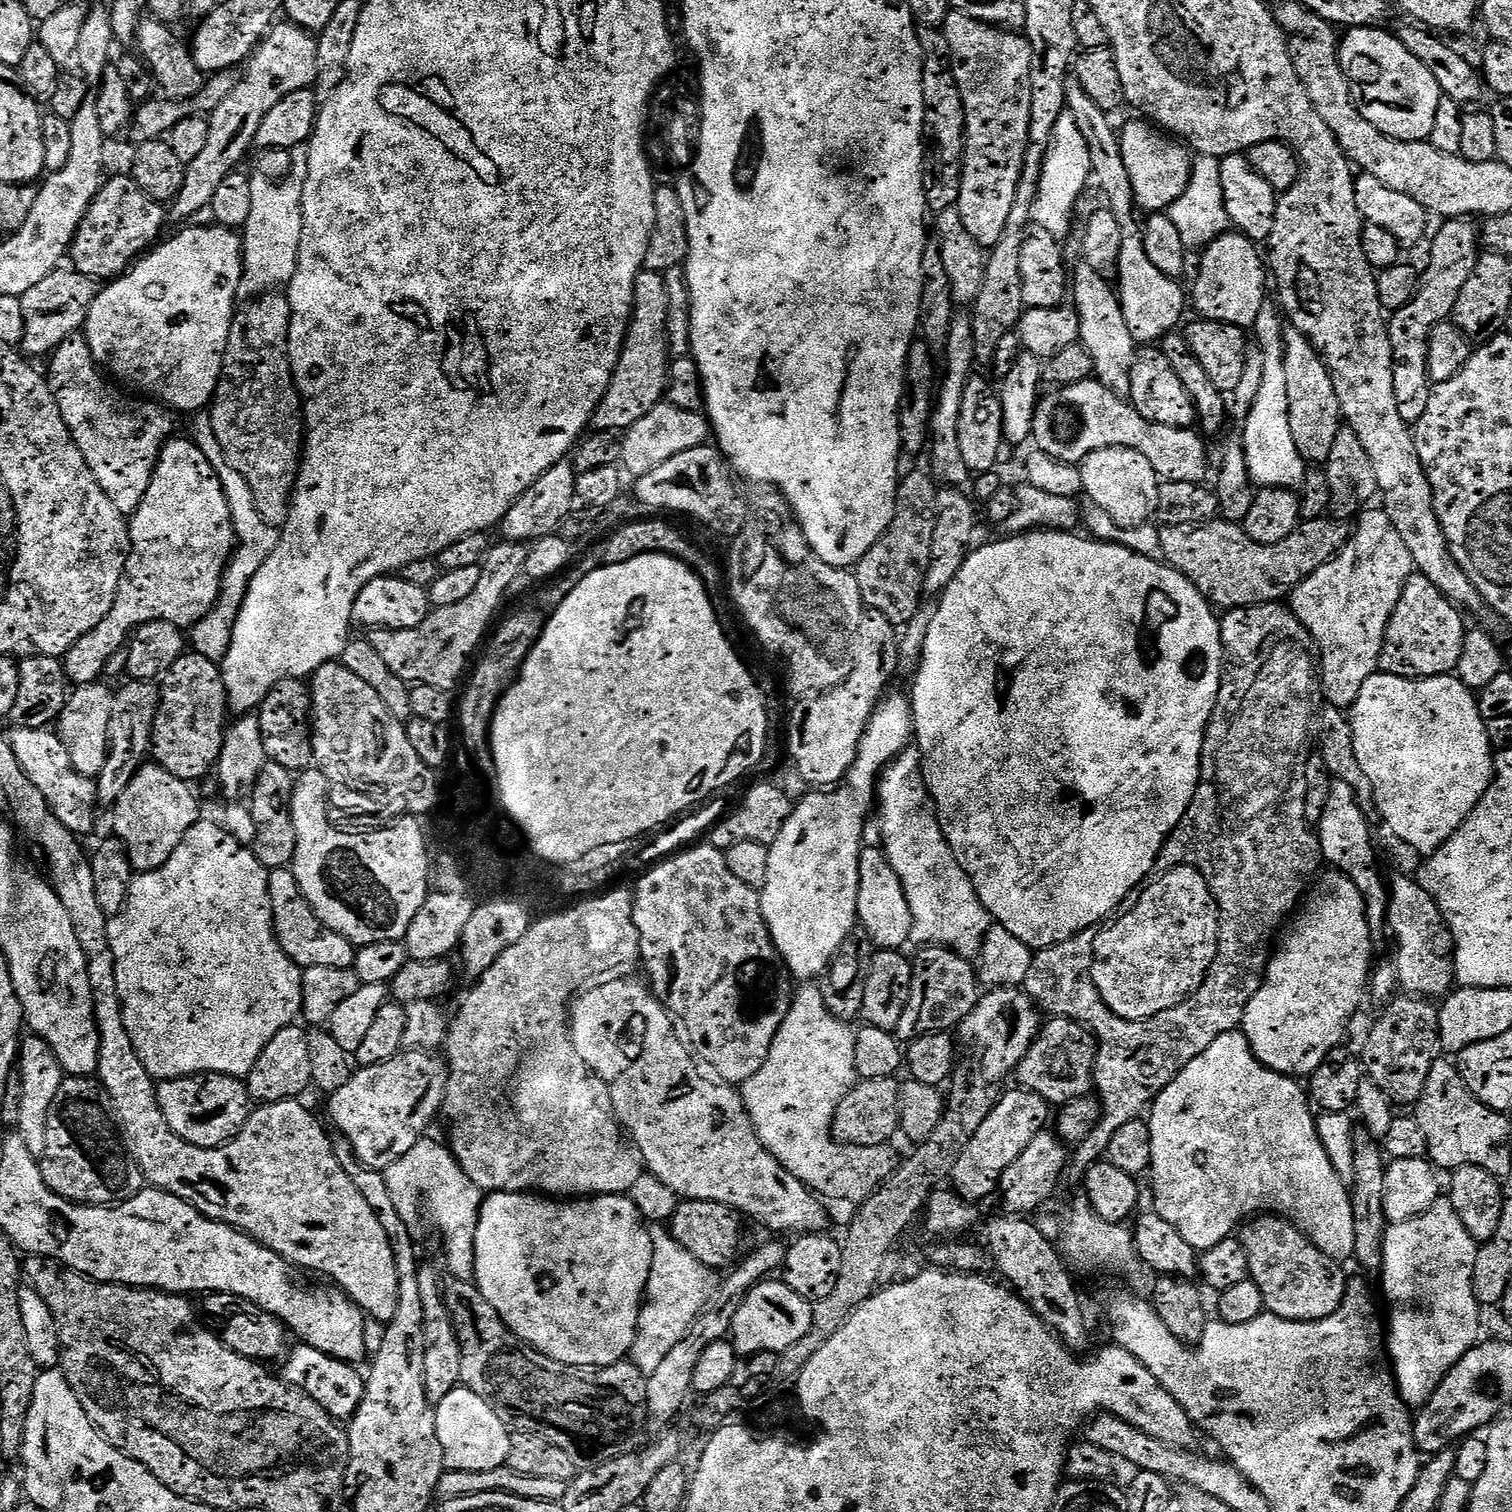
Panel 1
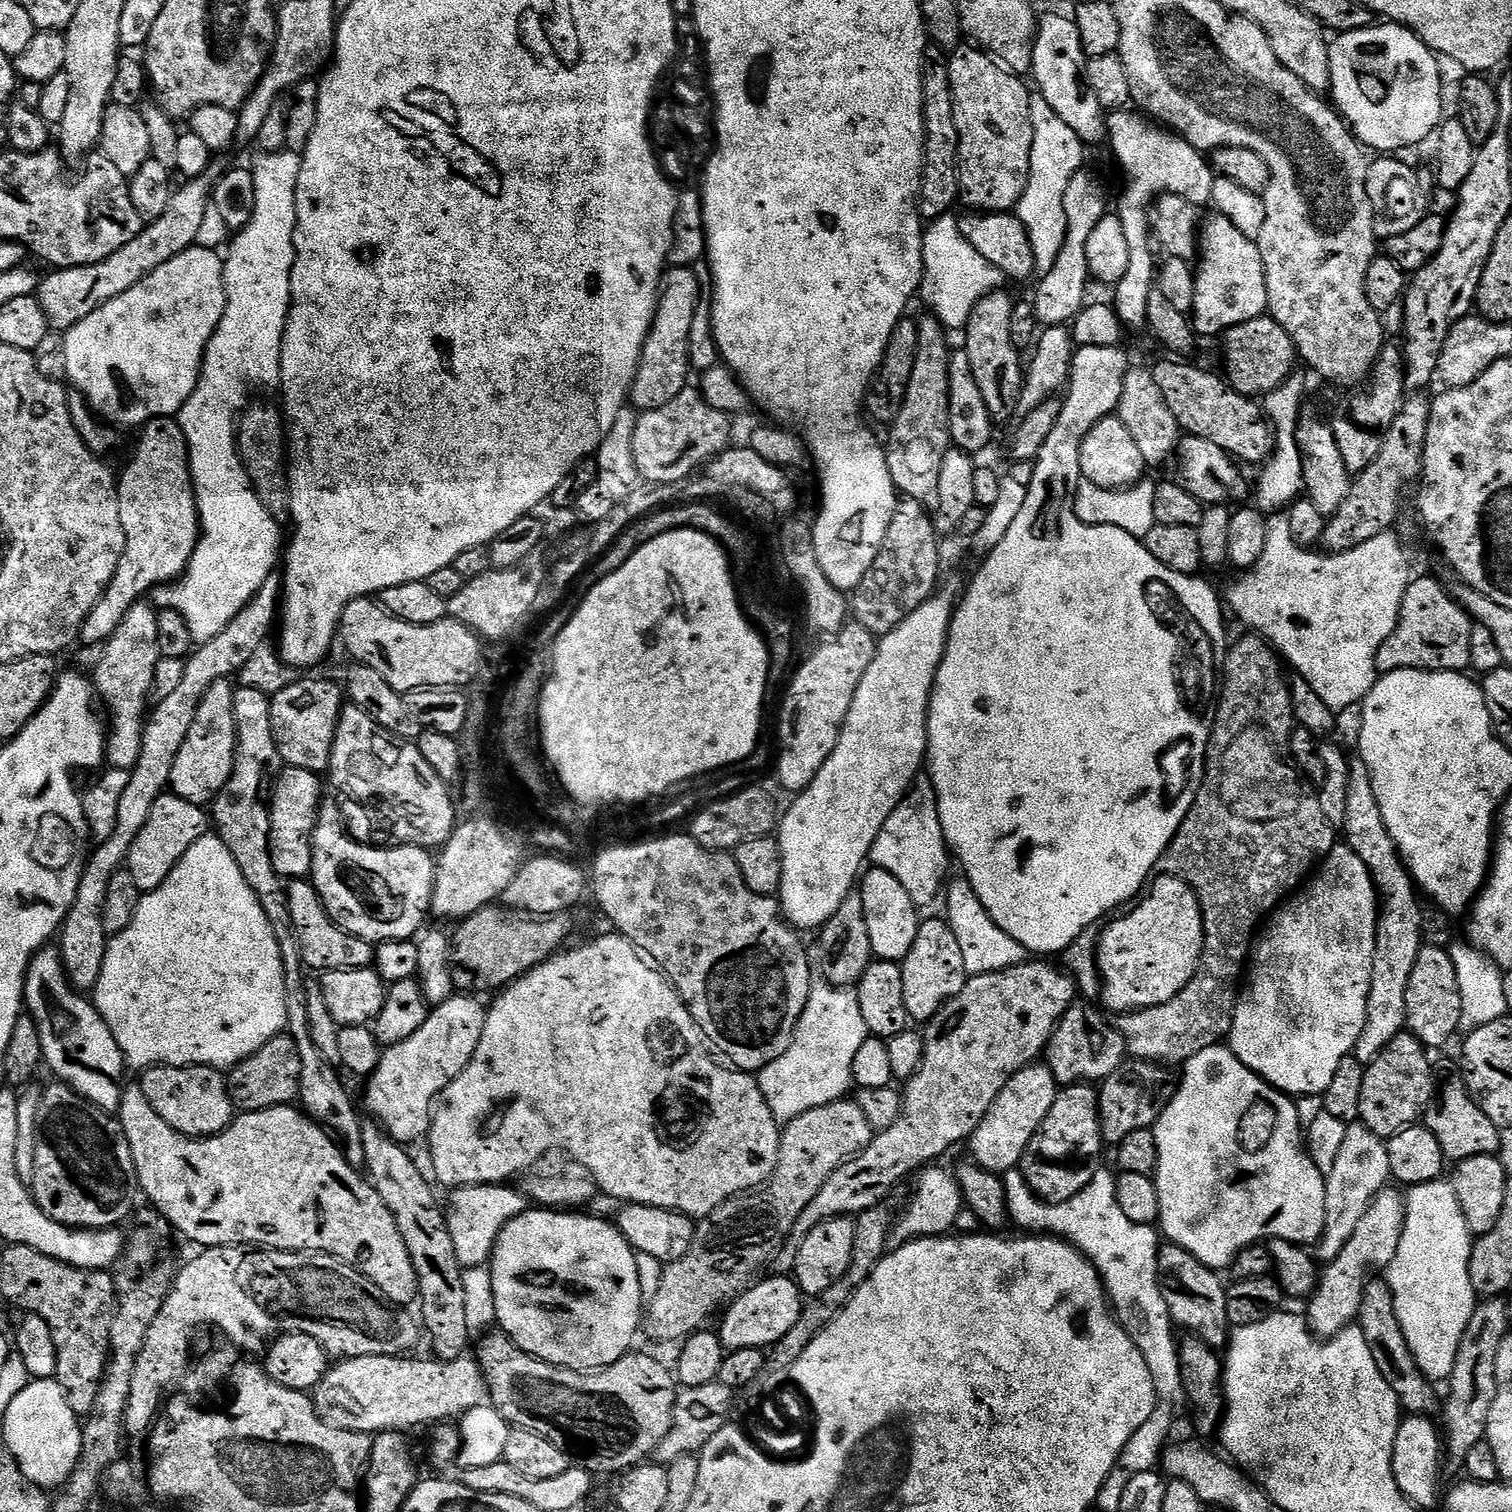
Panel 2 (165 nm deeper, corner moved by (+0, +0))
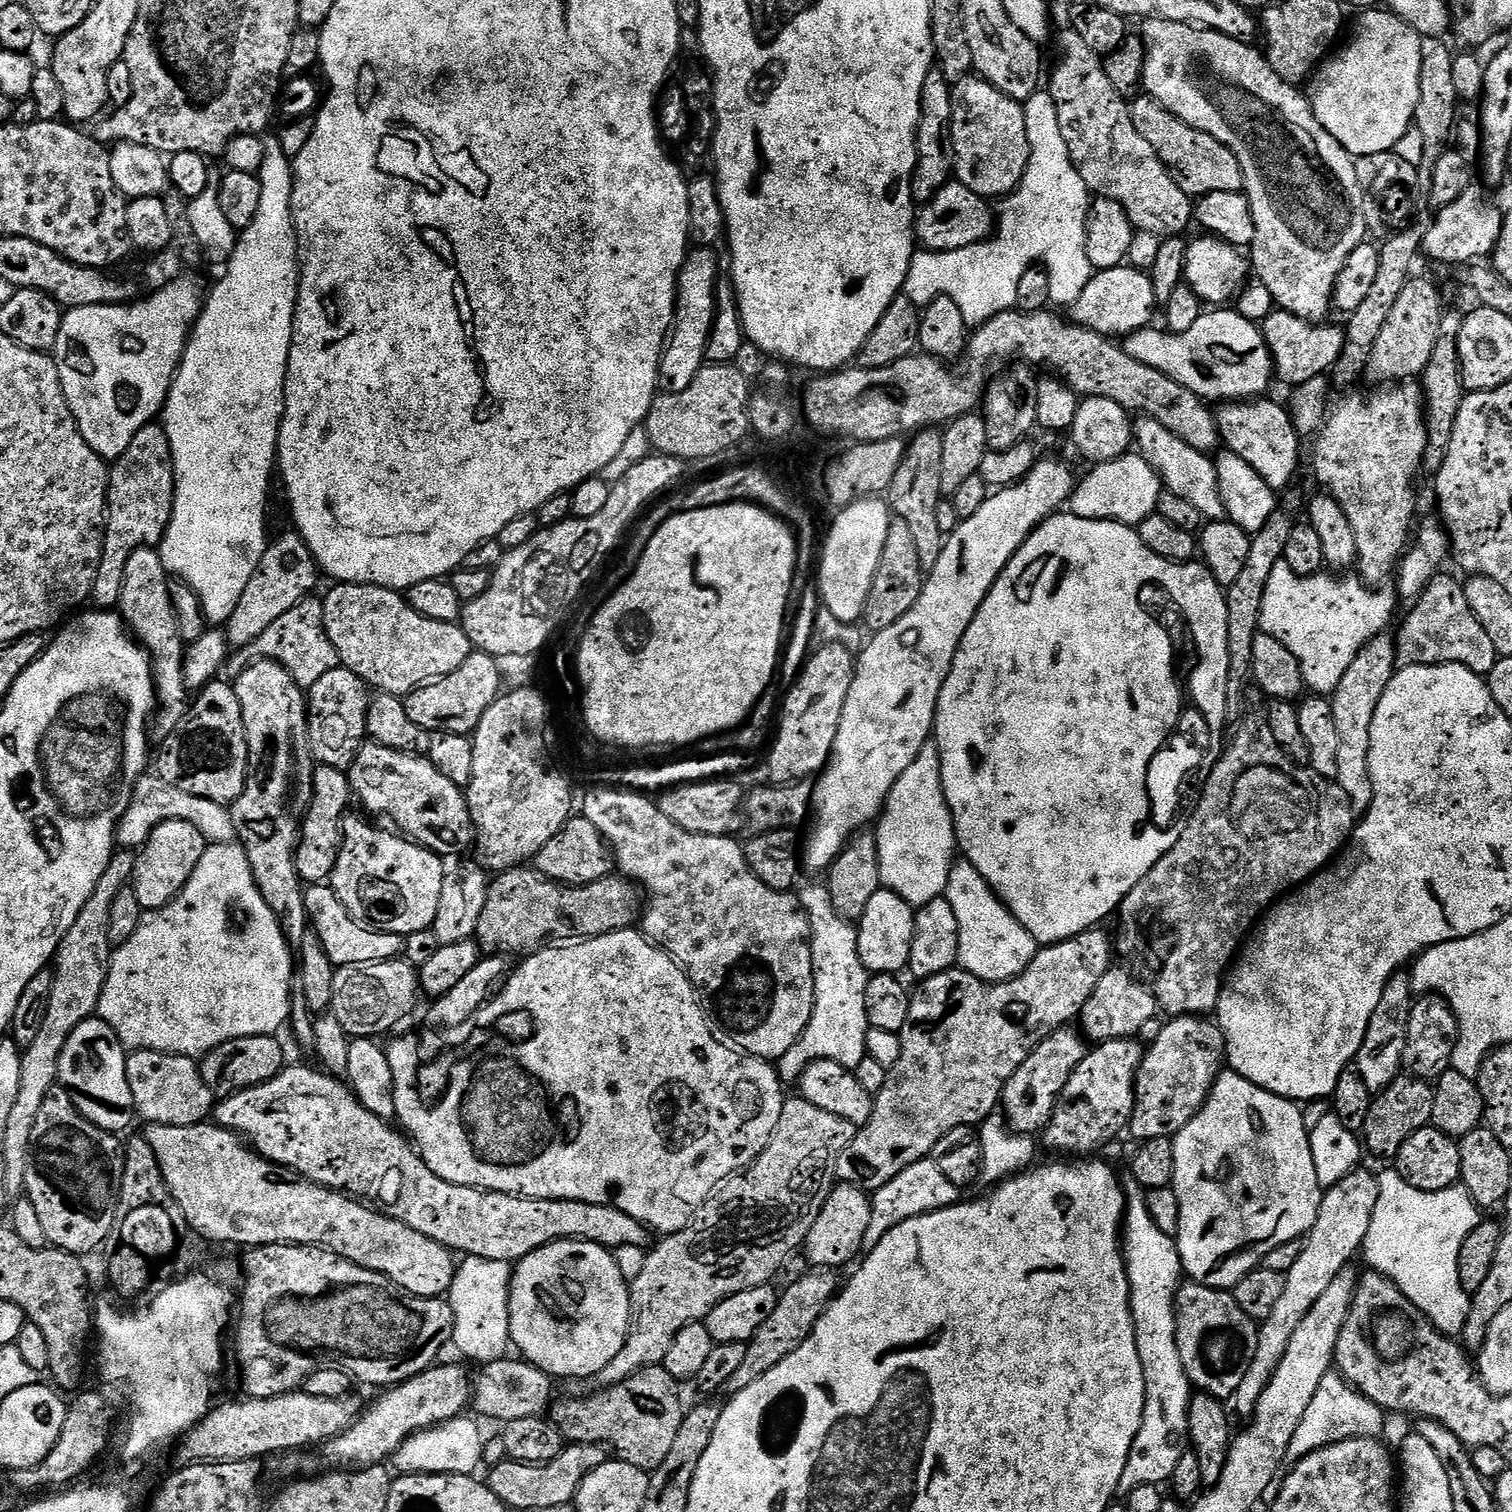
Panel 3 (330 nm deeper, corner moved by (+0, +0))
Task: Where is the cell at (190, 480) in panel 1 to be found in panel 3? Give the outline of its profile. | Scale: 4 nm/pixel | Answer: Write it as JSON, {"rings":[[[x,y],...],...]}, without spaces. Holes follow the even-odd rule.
{"rings":[[[153,422],[142,426],[142,430],[134,434],[134,442],[126,446],[126,454],[114,461],[108,473],[104,549],[102,562],[98,566],[98,578],[94,578],[90,597],[97,609],[112,610],[119,605],[122,578],[130,554],[139,548],[159,545],[159,540],[169,535],[168,523],[172,517],[175,493],[176,479],[172,469],[170,438],[166,438],[164,425]]]}

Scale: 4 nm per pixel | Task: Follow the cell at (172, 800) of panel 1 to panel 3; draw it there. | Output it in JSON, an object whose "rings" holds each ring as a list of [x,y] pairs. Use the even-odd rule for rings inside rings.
{"rings":[[[171,820],[157,826],[154,834],[150,834],[143,848],[139,849],[130,881],[134,894],[138,894],[141,909],[161,908],[176,899],[186,882],[190,882],[190,874],[194,874],[198,861],[202,859],[209,843],[202,830],[198,830],[198,826],[190,826],[190,822]]]}

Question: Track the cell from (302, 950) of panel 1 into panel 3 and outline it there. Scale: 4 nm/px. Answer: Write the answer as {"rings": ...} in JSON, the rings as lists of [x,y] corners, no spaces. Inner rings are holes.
{"rings":[[[331,883],[310,884],[304,889],[306,914],[311,931],[318,934],[326,958],[337,968],[358,966],[359,964],[381,964],[397,959],[404,950],[404,937],[389,932],[375,932],[357,922],[342,906],[338,894]]]}

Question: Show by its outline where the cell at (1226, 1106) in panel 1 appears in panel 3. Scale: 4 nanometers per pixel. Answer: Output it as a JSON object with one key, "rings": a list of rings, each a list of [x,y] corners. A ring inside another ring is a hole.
{"rings":[[[1224,1070],[1198,1114],[1172,1140],[1174,1174],[1170,1186],[1178,1196],[1178,1230],[1174,1239],[1183,1275],[1191,1283],[1231,1290],[1246,1274],[1263,1265],[1270,1250],[1307,1236],[1314,1226],[1325,1189],[1320,1187],[1314,1170],[1309,1129],[1306,1124],[1304,1128],[1300,1108],[1299,1103],[1267,1092],[1237,1072]]]}

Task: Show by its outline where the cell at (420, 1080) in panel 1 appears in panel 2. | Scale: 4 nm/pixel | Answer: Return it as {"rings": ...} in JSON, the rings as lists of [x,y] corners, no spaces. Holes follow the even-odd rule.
{"rings":[[[454,994],[446,1002],[435,1005],[429,1011],[426,1022],[418,1026],[418,1031],[410,1034],[406,1042],[398,1042],[392,1048],[384,1048],[380,1053],[380,1061],[371,1076],[367,1077],[368,1089],[364,1092],[363,1107],[381,1125],[383,1131],[390,1134],[398,1143],[412,1146],[415,1140],[423,1141],[428,1134],[428,1127],[432,1124],[432,1109],[440,1091],[448,1085],[470,1062],[474,1050],[478,1050],[478,1042],[482,1038],[482,1030],[486,1026],[486,1004],[483,999],[472,994]]]}

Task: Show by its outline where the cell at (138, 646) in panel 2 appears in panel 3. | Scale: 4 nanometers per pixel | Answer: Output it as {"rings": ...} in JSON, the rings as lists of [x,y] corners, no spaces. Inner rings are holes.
{"rings":[[[155,547],[134,550],[126,562],[122,578],[122,594],[118,605],[118,615],[124,621],[129,633],[138,641],[152,662],[152,678],[156,682],[156,703],[154,719],[150,724],[150,740],[159,746],[178,730],[180,723],[188,716],[190,693],[186,680],[182,678],[184,649],[182,634],[178,630],[178,618],[174,606],[170,606],[170,577],[162,566],[162,558]]]}

